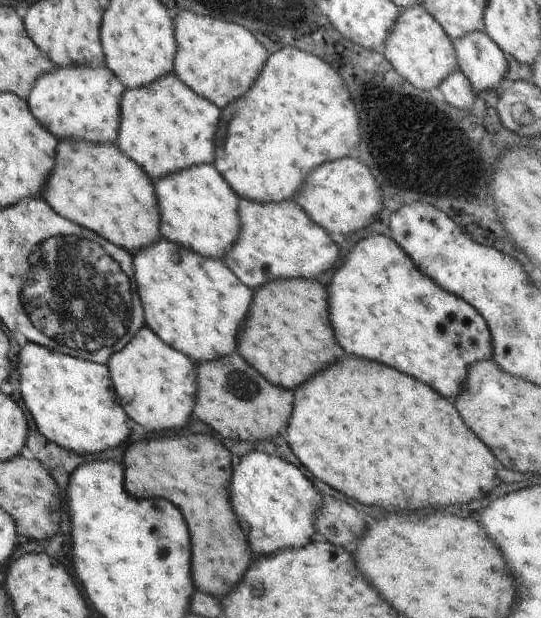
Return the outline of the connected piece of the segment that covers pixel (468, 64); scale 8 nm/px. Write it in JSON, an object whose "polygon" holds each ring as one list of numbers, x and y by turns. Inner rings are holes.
{"polygon":[[474,32,466,35,463,39,452,40,458,65,461,72,471,83,472,89,476,94,485,91,498,92,505,82,505,74,509,68,509,58,493,42,485,32]]}

